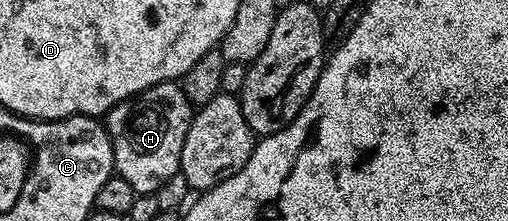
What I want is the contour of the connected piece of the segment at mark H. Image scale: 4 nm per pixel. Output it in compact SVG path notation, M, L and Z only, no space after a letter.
M163 81L146 91L137 93L135 97L127 97L122 103L118 103L106 114L106 128L108 137L112 140L112 163L115 172L130 187L134 187L136 194L151 193L166 183L174 174L180 172L180 156L182 155L182 143L186 143L186 131L192 122L194 106L186 99L186 95L176 81Z

